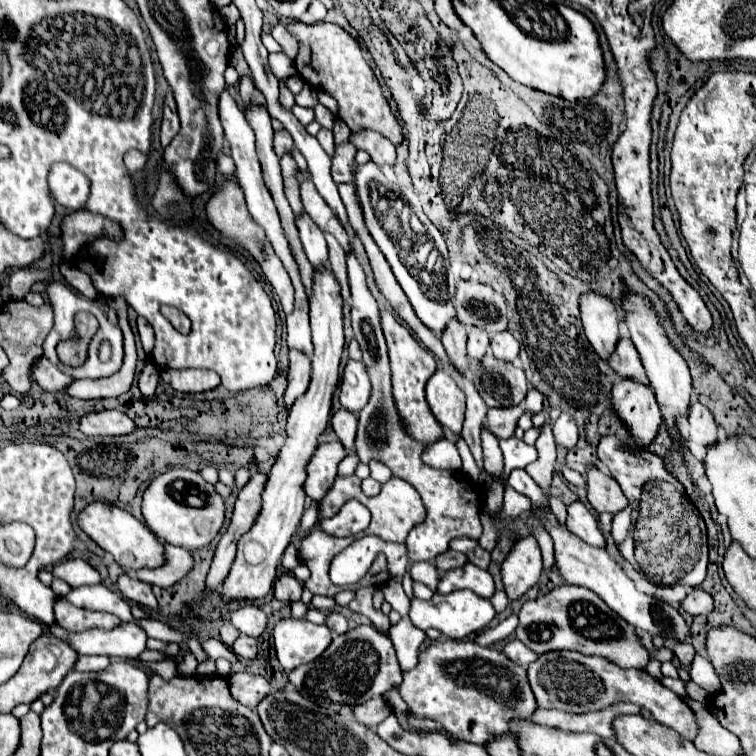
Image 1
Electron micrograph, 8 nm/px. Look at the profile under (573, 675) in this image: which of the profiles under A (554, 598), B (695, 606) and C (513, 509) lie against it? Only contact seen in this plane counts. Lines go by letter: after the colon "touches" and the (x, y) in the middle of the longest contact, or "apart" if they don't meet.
A: touches (595, 655)
B: apart
C: apart

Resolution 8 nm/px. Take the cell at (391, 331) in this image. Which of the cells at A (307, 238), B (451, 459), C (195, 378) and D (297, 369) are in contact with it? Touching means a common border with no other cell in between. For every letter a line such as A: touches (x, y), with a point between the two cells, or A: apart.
A: apart
B: touches (436, 441)
C: apart
D: apart

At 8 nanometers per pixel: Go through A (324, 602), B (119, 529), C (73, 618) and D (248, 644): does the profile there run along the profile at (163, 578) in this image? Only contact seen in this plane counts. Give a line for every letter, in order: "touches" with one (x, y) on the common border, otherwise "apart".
A: apart
B: touches (158, 565)
C: apart
D: apart

